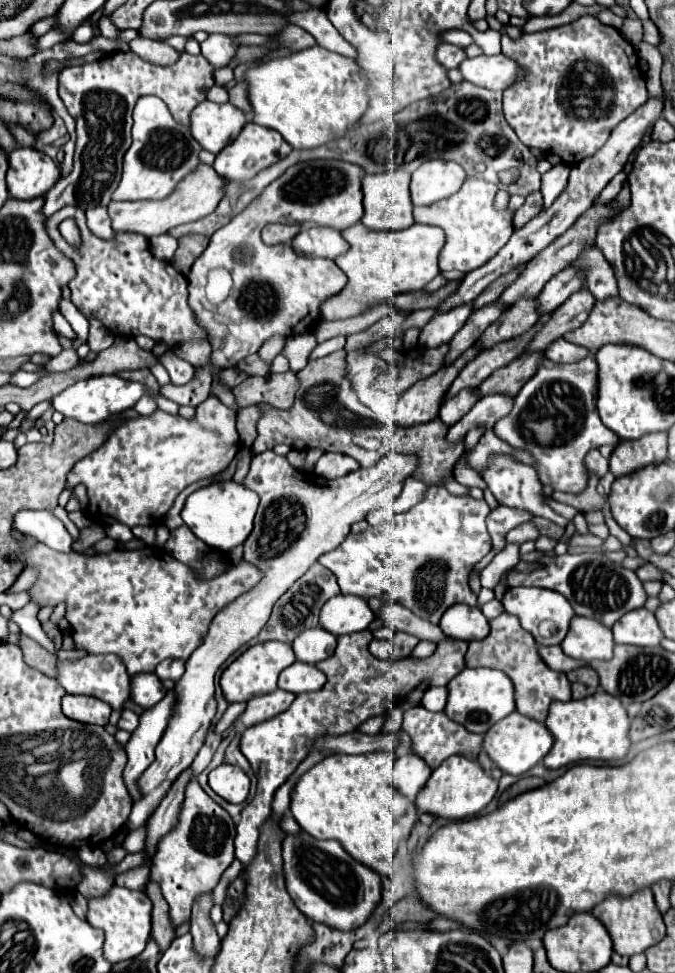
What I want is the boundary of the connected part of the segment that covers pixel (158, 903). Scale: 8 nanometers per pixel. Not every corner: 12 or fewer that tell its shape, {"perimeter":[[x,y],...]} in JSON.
{"perimeter":[[149,881],[145,893],[153,901],[151,937],[163,953],[175,939],[167,901],[159,885]]}

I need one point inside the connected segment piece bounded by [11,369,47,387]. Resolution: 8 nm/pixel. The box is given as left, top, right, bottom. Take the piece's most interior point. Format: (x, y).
(22, 379)

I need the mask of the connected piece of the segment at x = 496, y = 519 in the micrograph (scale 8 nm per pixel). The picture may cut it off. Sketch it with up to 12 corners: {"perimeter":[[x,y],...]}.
{"perimeter":[[499,505],[487,515],[492,549],[474,570],[480,573],[505,549],[505,535],[531,521],[529,511]]}

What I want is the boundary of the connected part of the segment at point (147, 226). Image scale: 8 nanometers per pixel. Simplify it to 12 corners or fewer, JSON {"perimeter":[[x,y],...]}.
{"perimeter":[[199,163],[161,201],[109,203],[113,231],[145,237],[207,217],[225,179]]}

